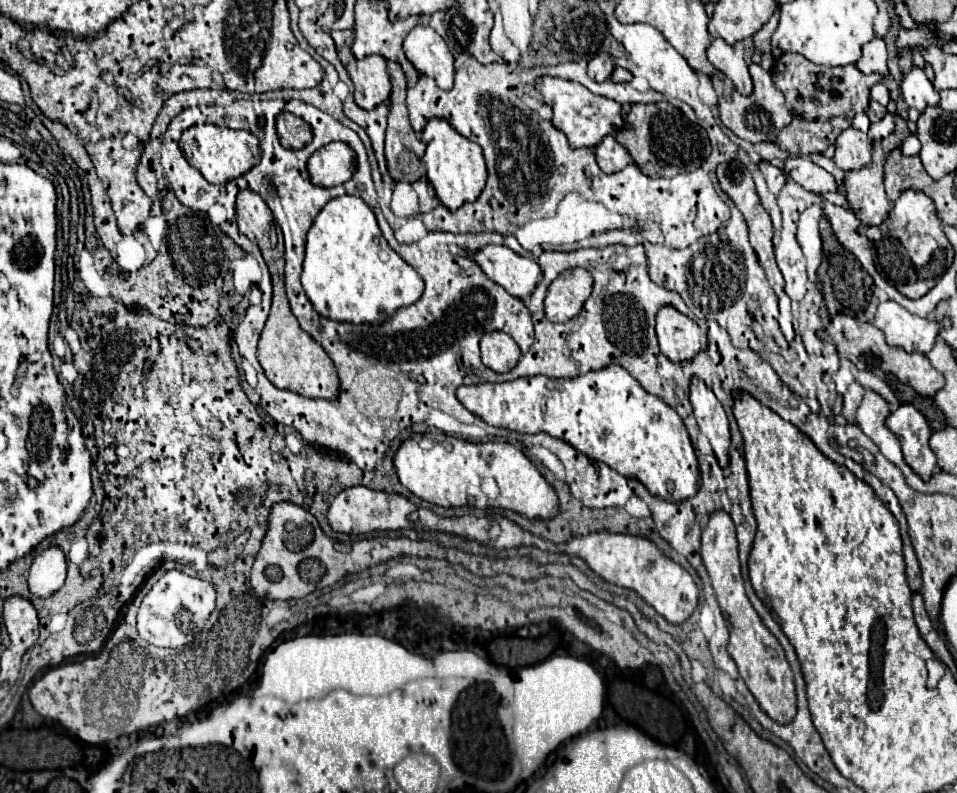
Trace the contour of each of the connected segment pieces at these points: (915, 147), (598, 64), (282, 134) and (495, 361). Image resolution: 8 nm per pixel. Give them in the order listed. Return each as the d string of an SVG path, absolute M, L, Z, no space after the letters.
M909 134L909 136L903 140L903 144L901 144L901 152L903 152L905 156L917 156L917 154L919 154L919 148L921 148L921 144L919 144L919 140L917 140L915 134Z
M597 54L587 66L587 74L595 82L605 82L605 80L609 80L613 68L615 68L615 62L609 54Z
M281 114L279 116L277 134L279 134L279 140L285 148L303 148L311 140L309 126L293 114Z
M489 332L481 338L481 360L493 372L509 372L521 358L517 342L505 332Z

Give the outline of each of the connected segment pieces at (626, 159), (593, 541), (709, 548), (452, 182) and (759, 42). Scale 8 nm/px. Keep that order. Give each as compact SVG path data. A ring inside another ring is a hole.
M605 136L601 140L601 144L595 148L595 158L597 158L599 168L605 174L619 172L631 162L631 156L627 154L627 150L621 144L617 144L617 140L613 136Z
M499 518L499 526L501 526L499 540L481 538L481 542L489 544L497 550L519 548L519 546L537 546L545 552L565 552L571 556L579 556L603 580L629 588L629 590L635 590L647 604L651 604L671 624L683 624L697 608L699 590L697 590L691 574L687 570L683 570L681 566L677 566L675 562L671 562L667 556L663 556L653 542L649 542L641 536L595 532L595 534L573 538L571 542L565 542L565 544L553 544L553 542L545 542L529 532L523 532L517 524L509 522L507 518Z
M715 512L711 514L703 536L701 536L701 556L703 564L707 568L707 574L711 578L711 586L715 590L717 602L723 610L723 616L727 618L731 626L731 640L729 640L729 656L735 660L741 678L745 680L751 694L757 698L761 710L775 720L777 724L791 724L797 712L795 704L795 686L793 686L793 672L785 660L785 652L777 638L765 628L757 612L753 610L745 588L743 588L743 576L737 556L737 538L735 538L735 526L727 512Z
M431 118L427 122L427 126L423 128L423 134L421 134L421 140L427 144L427 152L421 158L421 162L425 164L427 178L433 184L441 204L447 210L455 212L465 202L475 202L485 186L485 180L487 180L487 170L485 170L481 146L467 140L459 132L455 132L451 128L451 124L441 118Z
M779 10L771 16L771 20L759 30L759 32L755 32L755 36L753 36L753 42L755 42L755 50L759 52L759 54L771 54L771 44L769 44L769 36L775 32L775 28L777 28L777 16L779 16Z

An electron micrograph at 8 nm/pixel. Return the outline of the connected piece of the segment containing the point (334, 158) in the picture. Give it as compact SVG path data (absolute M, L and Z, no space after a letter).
M331 142L311 154L307 172L315 186L341 186L355 172L355 152L345 142Z

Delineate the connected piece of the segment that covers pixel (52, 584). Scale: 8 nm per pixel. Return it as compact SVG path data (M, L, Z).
M47 548L41 552L29 568L29 590L37 598L53 596L65 582L67 562L59 548Z

